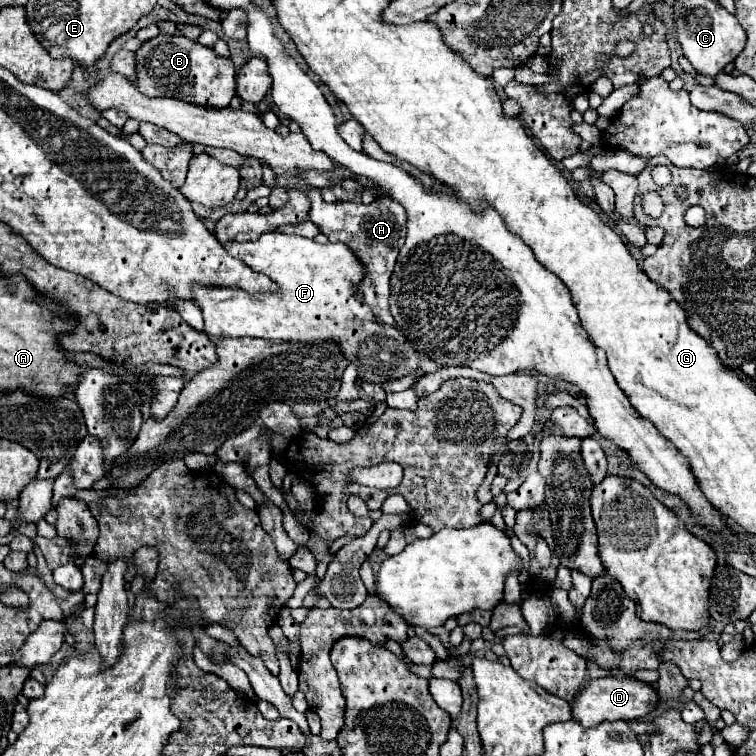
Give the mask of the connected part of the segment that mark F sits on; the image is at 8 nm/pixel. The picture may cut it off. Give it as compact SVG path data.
M263 233L255 241L229 241L223 245L229 255L237 255L245 265L257 273L265 273L273 279L279 289L273 293L247 293L239 287L193 287L193 303L203 311L205 333L213 337L263 337L271 341L305 341L313 343L317 339L335 339L341 343L343 353L349 361L357 365L357 373L367 381L393 381L407 373L413 373L419 365L419 353L403 339L403 335L393 327L383 327L375 323L371 309L363 309L363 301L357 297L357 281L363 277L363 267L359 259L343 243L317 243L301 235L285 233Z

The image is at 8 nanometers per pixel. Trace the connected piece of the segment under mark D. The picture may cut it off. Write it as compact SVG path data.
M601 677L601 679L591 679L587 681L587 687L583 687L577 697L571 703L571 717L581 723L583 727L595 727L603 721L631 721L631 719L639 719L643 715L647 715L653 707L657 705L657 693L649 683L637 681L633 677Z

